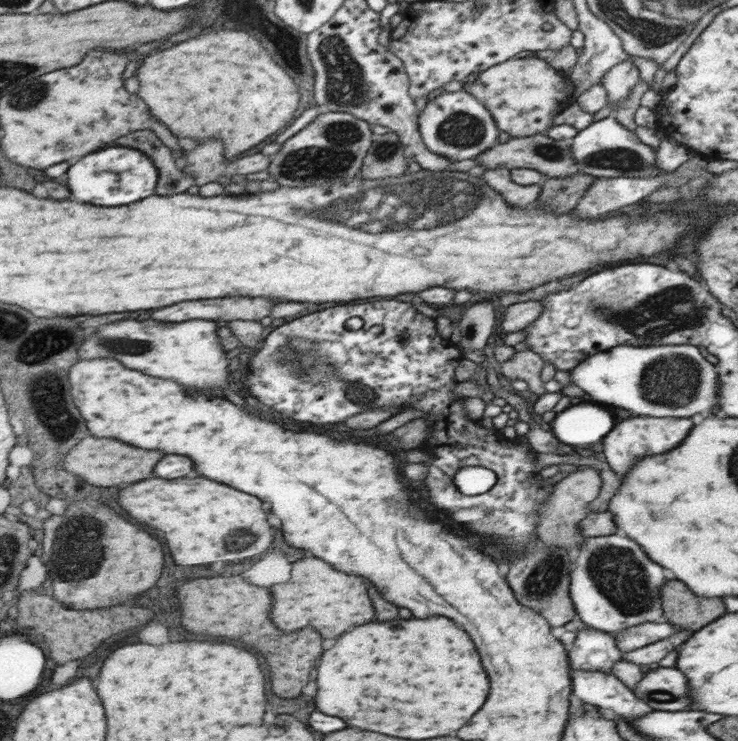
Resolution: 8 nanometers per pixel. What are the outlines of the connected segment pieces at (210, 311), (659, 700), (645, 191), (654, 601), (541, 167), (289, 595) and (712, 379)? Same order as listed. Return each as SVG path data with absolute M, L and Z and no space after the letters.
M258 298L258 300L190 300L190 304L174 304L170 308L156 310L152 314L154 320L162 322L186 322L186 320L254 320L271 316L272 306L278 304L274 300Z
M676 668L645 670L633 693L653 710L676 712L688 710L688 682Z
M598 176L595 183L590 186L589 190L579 200L580 204L574 208L574 214L578 216L588 216L596 218L600 214L618 210L622 206L630 206L634 202L639 202L660 190L665 186L665 180L662 177L650 178L606 178Z
M624 534L584 537L569 579L569 596L577 616L588 627L610 634L643 622L660 622L660 588L670 573Z
M547 134L536 136L510 137L504 144L497 142L475 158L479 166L477 172L496 170L497 168L529 168L536 169L550 177L565 177L576 172L575 162L571 155L571 139L554 140Z
M304 558L294 562L294 574L296 578L292 578L288 584L278 584L272 588L272 620L280 630L294 632L304 626L312 626L326 638L338 638L350 628L366 624L374 618L374 608L360 576L338 572L328 562L318 558Z
M664 344L664 346L616 346L606 352L598 352L579 362L570 372L570 379L576 386L588 392L596 402L612 404L624 410L630 410L638 416L676 416L691 418L700 412L717 412L718 388L720 376L716 374L716 365L712 365L702 356L700 350L692 344Z

